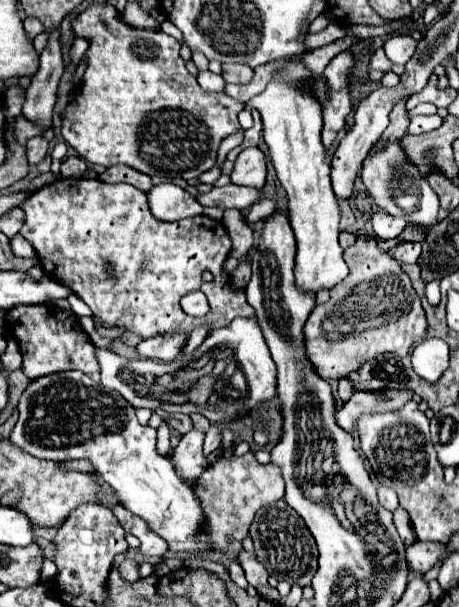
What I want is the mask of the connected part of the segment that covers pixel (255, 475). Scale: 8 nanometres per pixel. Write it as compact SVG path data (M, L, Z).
M247 452L245 456L233 456L231 460L221 458L219 462L211 464L201 474L195 492L199 492L203 510L207 514L207 524L211 530L209 532L211 546L215 546L215 552L225 554L227 560L235 560L235 554L243 550L241 540L249 534L249 526L253 522L255 512L261 506L281 500L285 494L285 484L279 466L275 464L263 466L255 460L253 452Z

